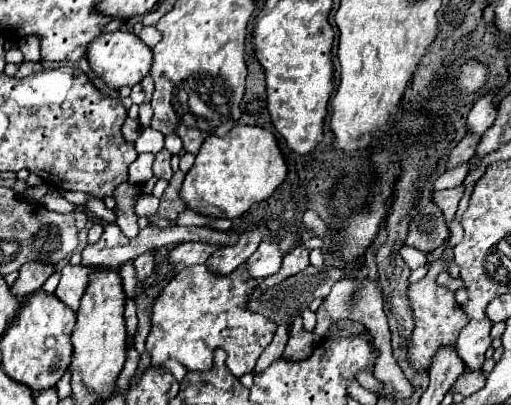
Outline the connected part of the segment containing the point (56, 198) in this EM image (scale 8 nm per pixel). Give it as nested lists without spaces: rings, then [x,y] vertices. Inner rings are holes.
[[[52,191],[48,195],[42,197],[42,205],[50,211],[58,211],[58,213],[74,213],[74,211],[84,211],[82,205],[72,205],[68,203],[58,191]]]

